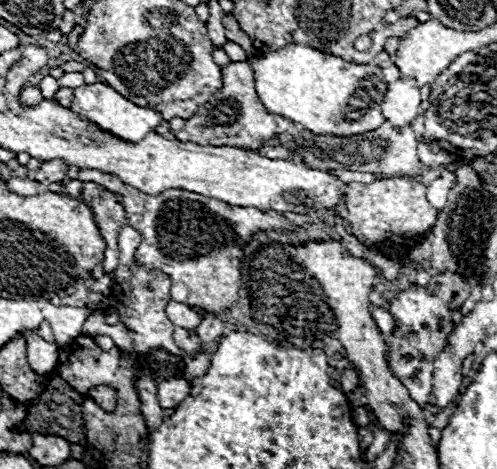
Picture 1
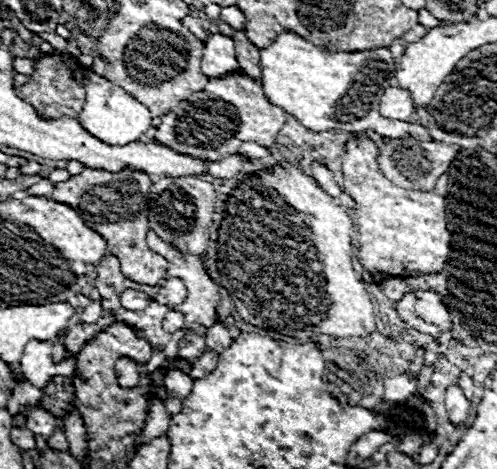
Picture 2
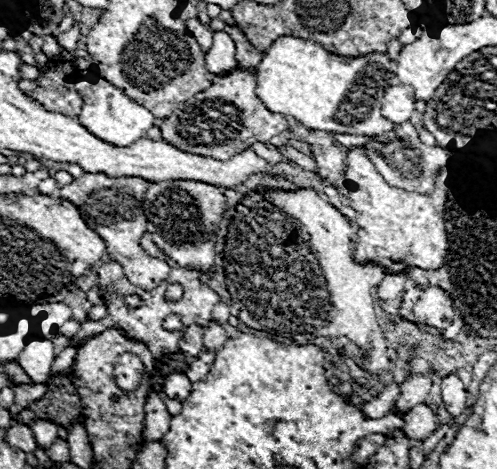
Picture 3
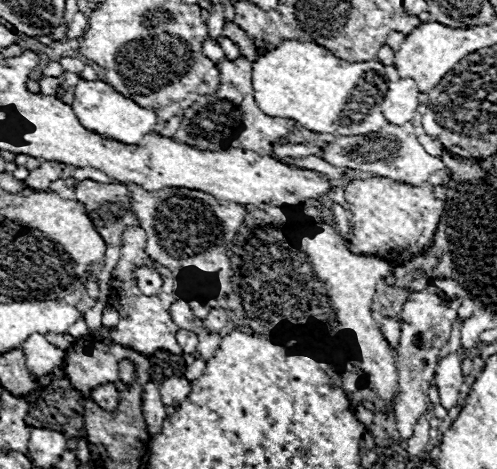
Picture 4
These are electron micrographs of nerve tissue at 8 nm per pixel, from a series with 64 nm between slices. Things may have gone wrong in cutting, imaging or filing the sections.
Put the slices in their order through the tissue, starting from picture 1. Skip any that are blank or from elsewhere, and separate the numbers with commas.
1, 4, 3, 2

